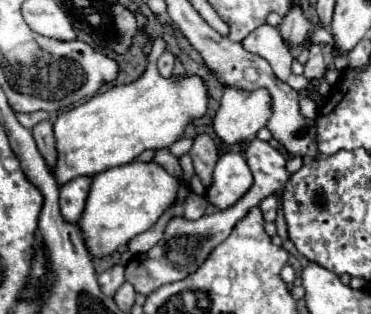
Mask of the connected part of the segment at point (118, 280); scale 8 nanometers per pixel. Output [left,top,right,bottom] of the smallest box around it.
[99,265,125,297]

